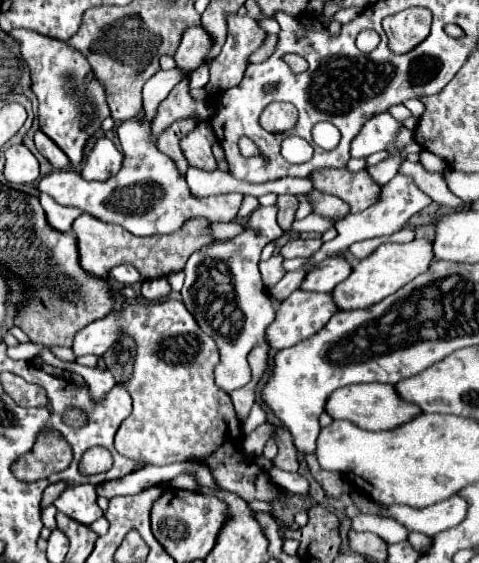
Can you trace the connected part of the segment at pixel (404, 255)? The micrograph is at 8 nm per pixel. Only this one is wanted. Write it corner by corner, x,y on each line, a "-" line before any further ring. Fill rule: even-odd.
413,239
409,243
385,243
379,245
369,257
355,263
353,273
333,289
333,299
341,309
367,309
387,295
425,273
433,261
433,245
427,239

